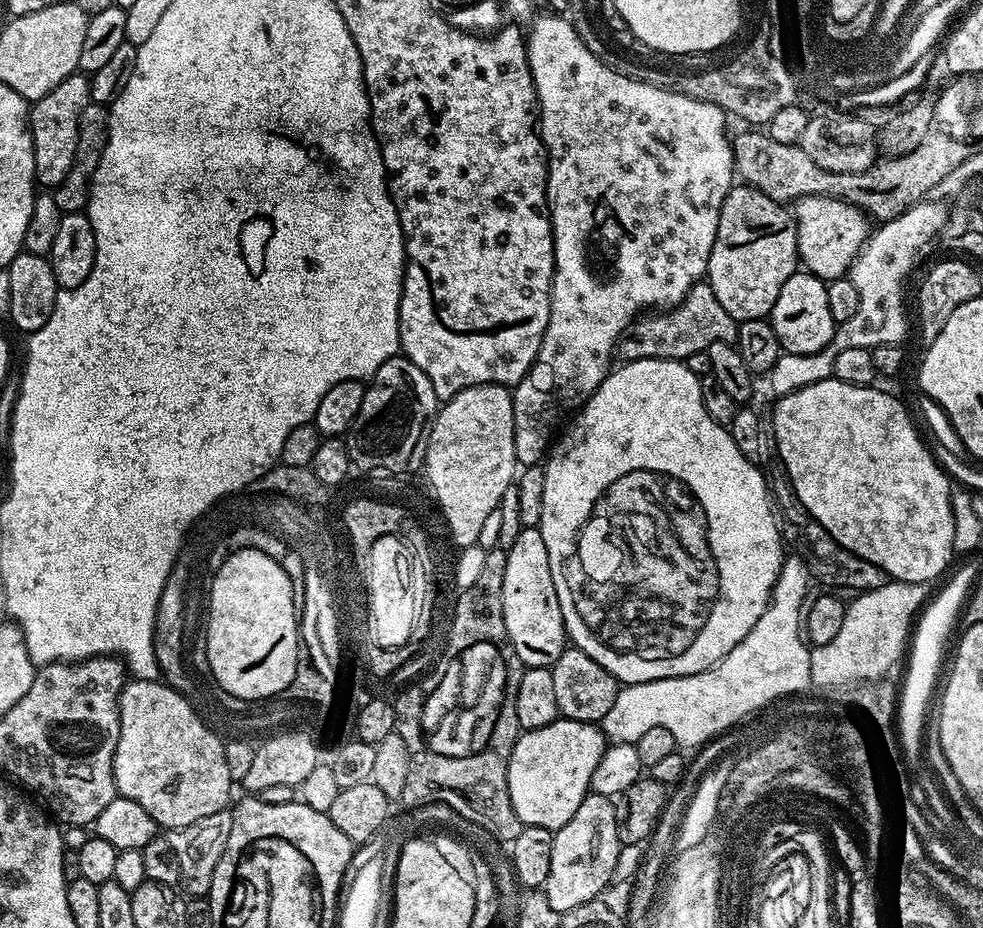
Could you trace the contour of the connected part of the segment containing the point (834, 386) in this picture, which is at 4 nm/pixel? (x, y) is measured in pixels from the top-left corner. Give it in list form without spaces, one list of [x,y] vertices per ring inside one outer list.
[[[838,379],[814,382],[814,386],[806,386],[802,390],[794,390],[790,394],[779,397],[775,402],[776,409],[770,416],[770,435],[774,441],[774,452],[784,459],[783,471],[788,474],[792,489],[798,494],[802,506],[820,523],[821,529],[829,532],[846,550],[858,554],[868,562],[876,564],[888,578],[902,584],[928,584],[936,580],[948,568],[948,563],[954,557],[954,510],[952,509],[953,481],[947,472],[936,461],[933,449],[924,445],[916,424],[910,413],[904,409],[904,404],[896,396],[888,392],[879,392],[879,387],[854,386]]]

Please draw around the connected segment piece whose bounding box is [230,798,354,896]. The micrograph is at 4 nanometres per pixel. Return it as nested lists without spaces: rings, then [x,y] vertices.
[[[244,798],[244,808],[236,813],[236,828],[230,828],[231,836],[236,832],[248,832],[248,836],[240,836],[240,851],[243,851],[246,842],[264,836],[264,834],[278,834],[292,842],[296,842],[304,852],[310,854],[310,883],[312,886],[322,886],[326,894],[338,894],[342,888],[340,879],[352,860],[354,845],[338,826],[328,817],[327,812],[319,812],[306,805],[305,808],[264,808],[266,802],[259,798]]]

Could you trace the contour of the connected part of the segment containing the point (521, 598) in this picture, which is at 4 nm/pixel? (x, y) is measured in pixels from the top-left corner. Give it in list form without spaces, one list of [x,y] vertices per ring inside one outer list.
[[[523,527],[514,541],[514,546],[507,550],[505,577],[502,581],[502,614],[505,618],[507,643],[518,654],[526,668],[549,668],[559,658],[566,647],[566,633],[562,606],[558,606],[558,590],[554,590],[554,578],[550,574],[550,558],[546,554],[546,542],[542,542],[539,528]]]

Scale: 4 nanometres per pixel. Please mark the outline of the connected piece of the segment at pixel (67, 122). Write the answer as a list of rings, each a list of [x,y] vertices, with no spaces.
[[[73,74],[66,77],[50,94],[35,101],[30,108],[32,149],[36,174],[45,189],[54,190],[67,178],[74,166],[74,154],[78,142],[78,122],[82,122],[82,110],[90,102],[90,80],[87,75]]]

